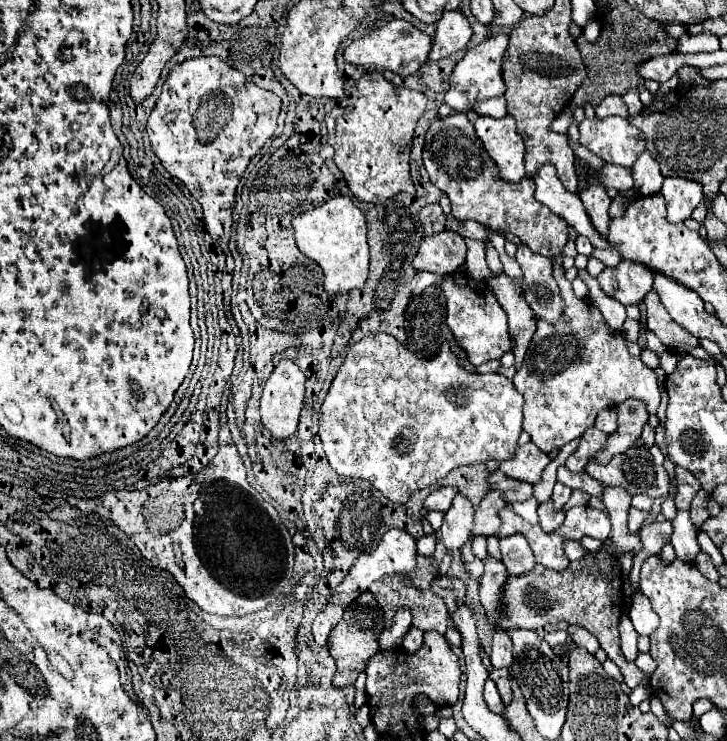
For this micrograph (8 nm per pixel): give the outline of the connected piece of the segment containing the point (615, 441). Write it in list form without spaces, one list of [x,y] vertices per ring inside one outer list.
[[[627,399],[615,411],[617,411],[617,431],[611,433],[605,447],[601,447],[591,457],[593,463],[607,465],[609,459],[613,459],[613,455],[625,453],[627,449],[635,447],[635,441],[639,439],[643,425],[647,423],[647,417],[649,417],[647,403],[641,399]]]

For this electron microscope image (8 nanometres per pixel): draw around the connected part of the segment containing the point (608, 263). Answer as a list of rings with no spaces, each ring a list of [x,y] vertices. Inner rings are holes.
[[[594,249],[592,256],[599,259],[606,267],[615,267],[619,261],[621,261],[621,257],[619,253],[615,249]]]

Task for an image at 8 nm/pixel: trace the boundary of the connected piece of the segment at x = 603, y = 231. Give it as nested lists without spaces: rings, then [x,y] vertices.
[[[593,181],[591,187],[587,187],[585,191],[579,193],[579,197],[583,201],[583,207],[585,207],[585,211],[587,211],[589,219],[591,219],[591,223],[593,223],[595,231],[603,239],[607,239],[607,235],[609,235],[609,221],[611,221],[611,217],[609,217],[609,203],[611,203],[611,199],[609,199],[607,191],[603,189],[603,185]]]

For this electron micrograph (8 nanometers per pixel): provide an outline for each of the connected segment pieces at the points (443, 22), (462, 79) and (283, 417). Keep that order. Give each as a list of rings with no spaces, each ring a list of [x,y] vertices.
[[[459,9],[445,11],[445,15],[435,25],[435,37],[431,43],[429,59],[437,61],[437,59],[443,59],[445,55],[465,49],[469,39],[471,39],[471,27],[465,15],[461,15]]]
[[[501,33],[495,37],[489,37],[487,41],[483,41],[481,45],[469,49],[463,59],[455,65],[453,73],[451,73],[451,89],[445,95],[445,103],[453,109],[453,111],[465,111],[471,113],[469,107],[473,107],[473,103],[479,103],[481,99],[489,99],[493,95],[503,95],[505,93],[505,83],[501,77],[501,69],[503,69],[503,55],[507,51],[509,45],[509,35]]]
[[[283,359],[263,385],[261,395],[261,423],[263,427],[275,437],[275,439],[287,439],[297,431],[299,413],[303,409],[303,397],[305,397],[305,375],[303,371],[289,359]]]

